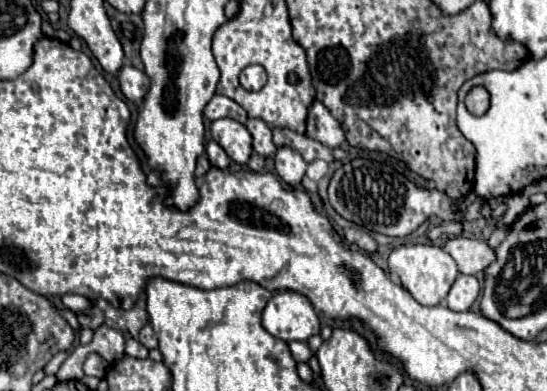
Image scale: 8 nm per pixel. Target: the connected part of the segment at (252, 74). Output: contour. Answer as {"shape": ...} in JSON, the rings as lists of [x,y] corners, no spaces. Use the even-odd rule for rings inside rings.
{"shape":[[[255,64],[255,66],[247,68],[247,74],[245,74],[245,88],[247,90],[251,90],[251,92],[261,90],[265,86],[265,82],[267,82],[267,74],[261,66]]]}

